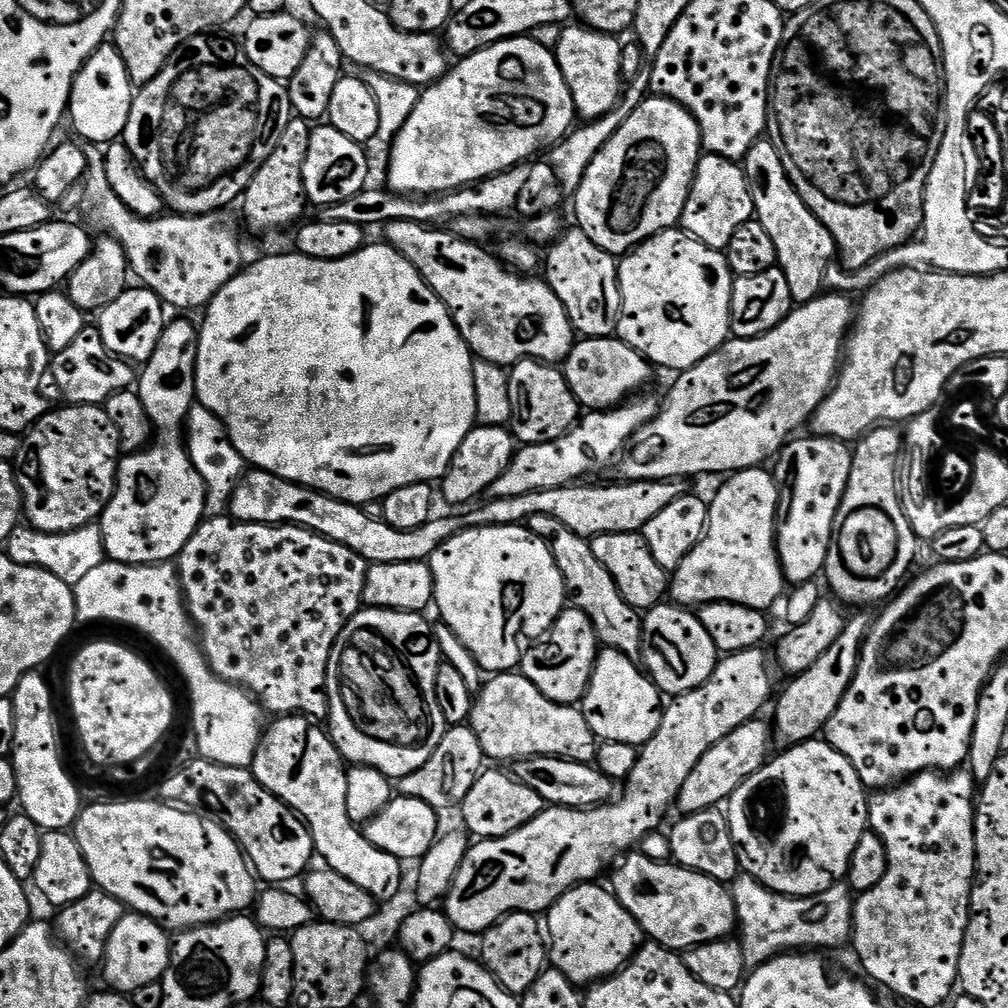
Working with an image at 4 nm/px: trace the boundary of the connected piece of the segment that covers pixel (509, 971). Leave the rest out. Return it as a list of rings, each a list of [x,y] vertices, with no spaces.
[[[512,912],[499,924],[483,933],[484,956],[482,963],[489,974],[513,996],[523,997],[538,982],[540,975],[549,967],[550,949],[546,943],[546,932],[535,915],[530,912]]]

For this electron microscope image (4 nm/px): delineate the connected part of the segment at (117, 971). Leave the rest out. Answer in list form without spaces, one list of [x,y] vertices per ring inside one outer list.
[[[126,914],[115,927],[114,934],[110,934],[108,945],[104,951],[102,969],[104,976],[109,980],[111,987],[121,994],[131,994],[137,992],[142,986],[150,986],[163,981],[164,973],[168,971],[168,965],[172,962],[173,945],[170,943],[170,936],[163,924],[148,916],[139,914]]]

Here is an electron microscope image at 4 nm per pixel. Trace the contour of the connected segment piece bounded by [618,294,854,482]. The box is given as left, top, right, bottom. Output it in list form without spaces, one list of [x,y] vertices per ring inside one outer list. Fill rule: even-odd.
[[[821,294],[809,304],[801,304],[793,307],[792,312],[774,330],[770,330],[761,336],[755,336],[749,340],[739,338],[729,339],[714,354],[710,354],[702,362],[698,362],[693,368],[686,368],[675,377],[676,385],[672,388],[672,397],[661,407],[656,419],[645,426],[638,434],[638,439],[623,453],[619,461],[618,468],[625,481],[630,480],[675,480],[683,481],[683,476],[708,476],[711,472],[724,472],[731,474],[741,472],[747,468],[759,468],[767,465],[768,459],[779,457],[784,451],[784,445],[797,435],[800,427],[807,425],[812,419],[812,415],[822,406],[822,402],[828,397],[832,390],[832,385],[836,383],[837,375],[842,367],[842,353],[846,348],[846,337],[854,324],[854,304],[844,296],[828,296]]]

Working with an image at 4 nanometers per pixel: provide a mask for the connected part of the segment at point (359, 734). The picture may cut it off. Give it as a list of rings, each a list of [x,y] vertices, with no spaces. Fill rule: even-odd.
[[[365,607],[344,628],[342,643],[334,658],[328,661],[328,716],[330,721],[332,720],[330,735],[337,750],[349,765],[373,768],[393,782],[399,782],[406,774],[414,774],[414,770],[426,766],[426,762],[430,762],[430,754],[434,754],[434,750],[438,750],[442,738],[448,733],[450,727],[442,714],[442,706],[438,706],[438,694],[436,693],[438,670],[442,663],[440,647],[436,641],[433,625],[428,625],[424,619],[425,617],[419,612],[395,612],[389,608],[381,610]]]

